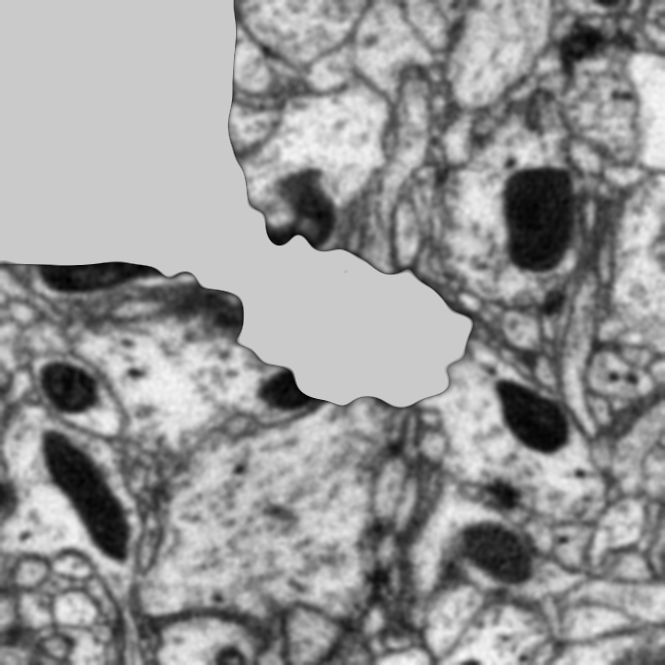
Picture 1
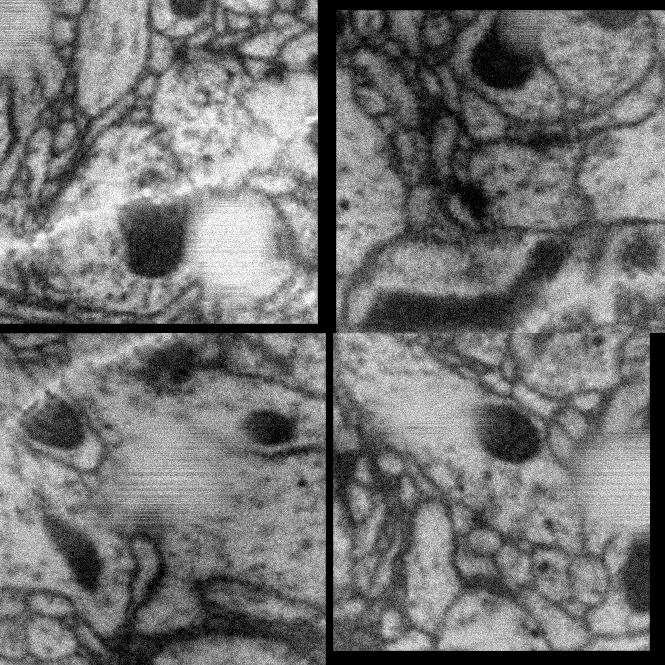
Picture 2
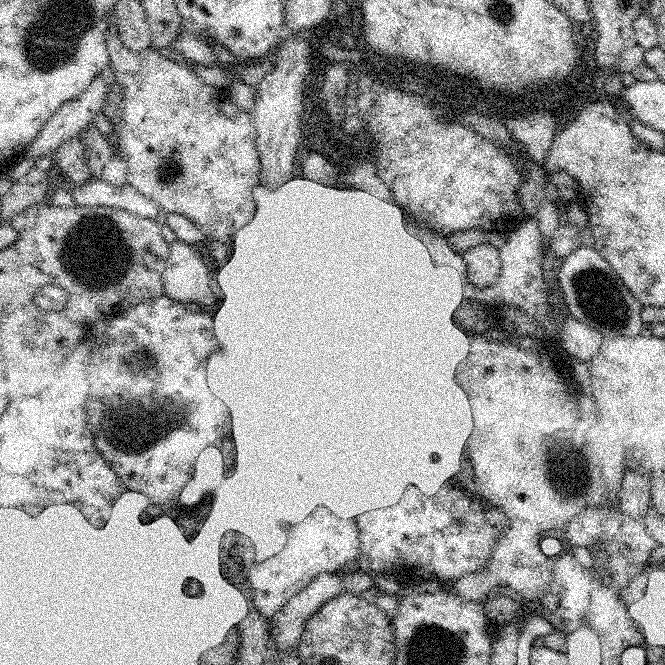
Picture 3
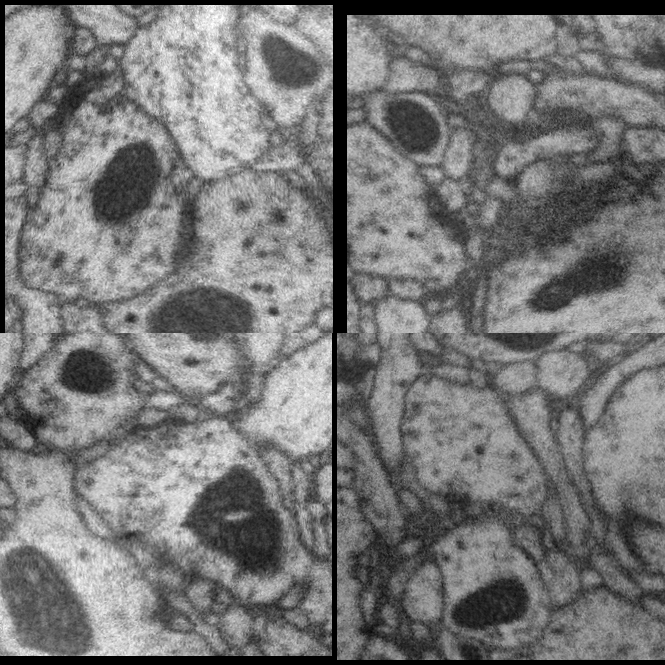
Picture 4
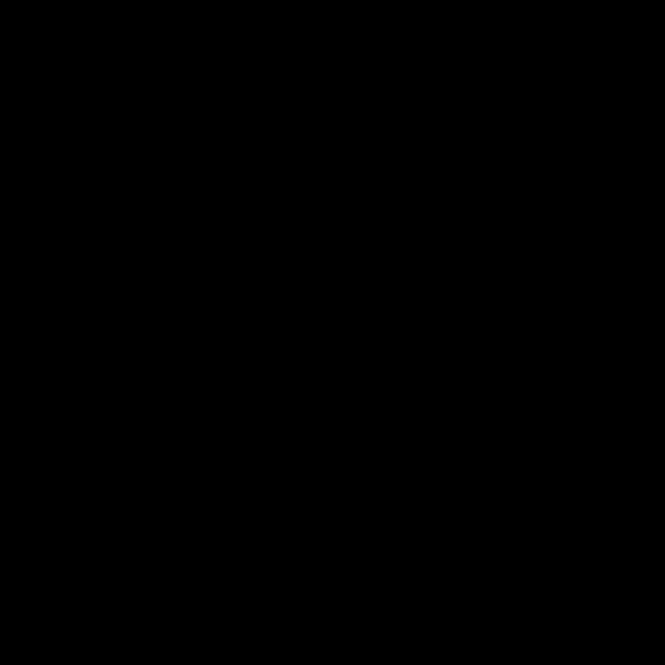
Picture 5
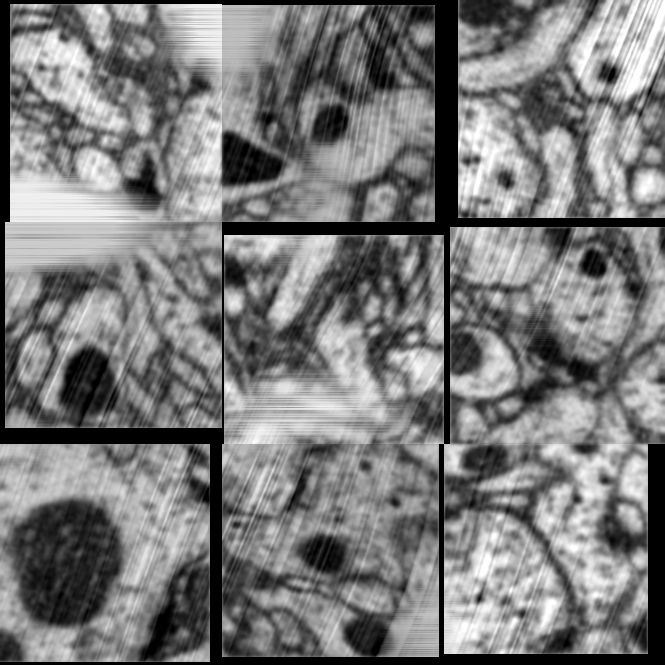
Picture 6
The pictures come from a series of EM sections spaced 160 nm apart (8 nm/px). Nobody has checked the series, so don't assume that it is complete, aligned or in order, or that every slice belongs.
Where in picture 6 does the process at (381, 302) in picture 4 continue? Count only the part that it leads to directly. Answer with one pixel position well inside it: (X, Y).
(96, 169)

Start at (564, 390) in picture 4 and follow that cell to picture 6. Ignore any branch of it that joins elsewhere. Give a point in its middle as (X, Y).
(375, 598)

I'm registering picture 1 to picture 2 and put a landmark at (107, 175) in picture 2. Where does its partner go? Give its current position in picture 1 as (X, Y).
(506, 145)

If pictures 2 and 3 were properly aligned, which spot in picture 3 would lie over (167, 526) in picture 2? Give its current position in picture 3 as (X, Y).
(532, 175)

